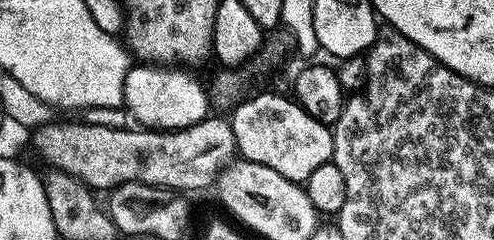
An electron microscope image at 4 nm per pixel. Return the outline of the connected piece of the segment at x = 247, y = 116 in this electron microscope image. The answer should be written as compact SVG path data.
M254 94L246 103L240 103L233 108L231 124L240 158L249 163L267 165L267 169L275 169L275 173L287 177L292 183L304 184L305 179L311 177L315 169L319 169L319 165L332 160L333 133L326 124L315 121L315 117L308 115L300 103L289 99L284 99L281 95Z

